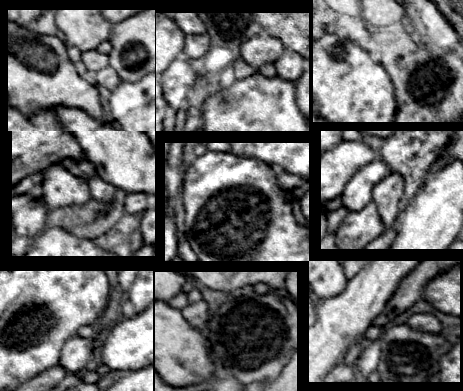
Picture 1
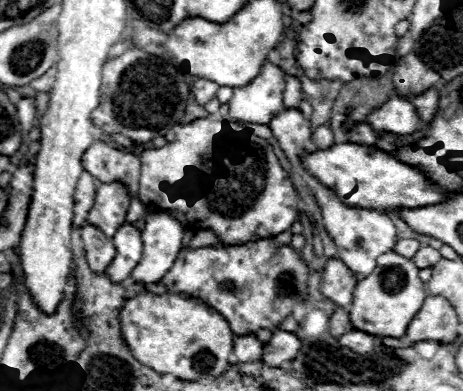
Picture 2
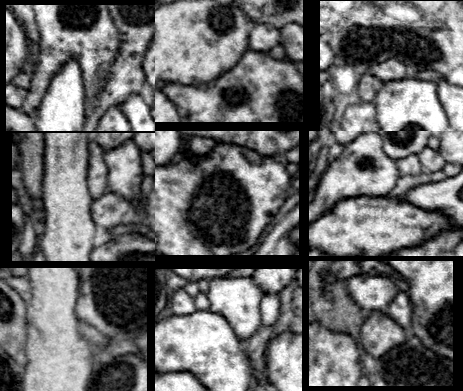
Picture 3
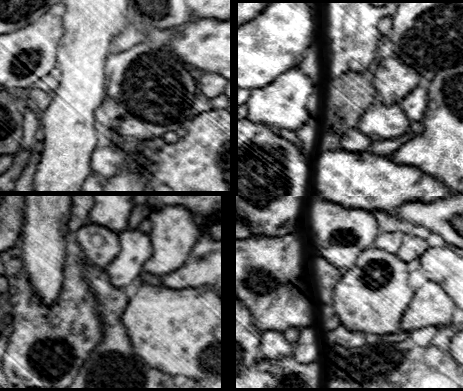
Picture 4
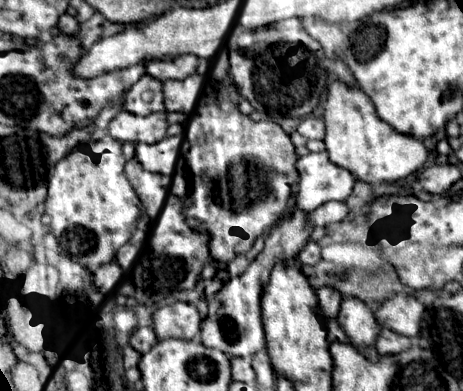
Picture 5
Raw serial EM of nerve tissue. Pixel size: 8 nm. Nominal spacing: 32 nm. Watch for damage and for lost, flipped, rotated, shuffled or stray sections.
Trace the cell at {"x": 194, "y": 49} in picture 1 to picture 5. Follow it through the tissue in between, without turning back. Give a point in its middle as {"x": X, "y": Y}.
{"x": 145, "y": 338}

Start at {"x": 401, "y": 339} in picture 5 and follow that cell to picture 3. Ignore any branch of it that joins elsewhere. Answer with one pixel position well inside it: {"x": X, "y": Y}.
{"x": 400, "y": 310}

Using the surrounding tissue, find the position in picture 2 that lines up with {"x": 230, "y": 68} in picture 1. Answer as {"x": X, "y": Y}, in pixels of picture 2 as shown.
{"x": 298, "y": 318}

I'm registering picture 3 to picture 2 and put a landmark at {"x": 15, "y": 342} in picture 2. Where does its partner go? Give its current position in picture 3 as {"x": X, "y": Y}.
{"x": 44, "y": 22}

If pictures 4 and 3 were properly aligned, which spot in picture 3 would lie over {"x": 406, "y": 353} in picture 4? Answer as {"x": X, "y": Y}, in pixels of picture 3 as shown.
{"x": 447, "y": 60}

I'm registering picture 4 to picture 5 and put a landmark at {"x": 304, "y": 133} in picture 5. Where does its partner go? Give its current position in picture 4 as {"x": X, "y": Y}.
{"x": 215, "y": 94}

